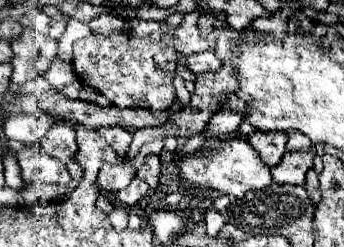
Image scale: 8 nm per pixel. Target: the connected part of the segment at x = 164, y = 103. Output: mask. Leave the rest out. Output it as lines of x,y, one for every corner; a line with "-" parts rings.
90,34
84,40
74,44
74,72
80,82
86,86
98,90
104,94
114,106
118,108
146,108
150,112
168,110
174,104
176,92
172,80
176,78
176,66
178,66
178,54
174,48
168,48
166,44
152,40
152,38
134,38
130,34

